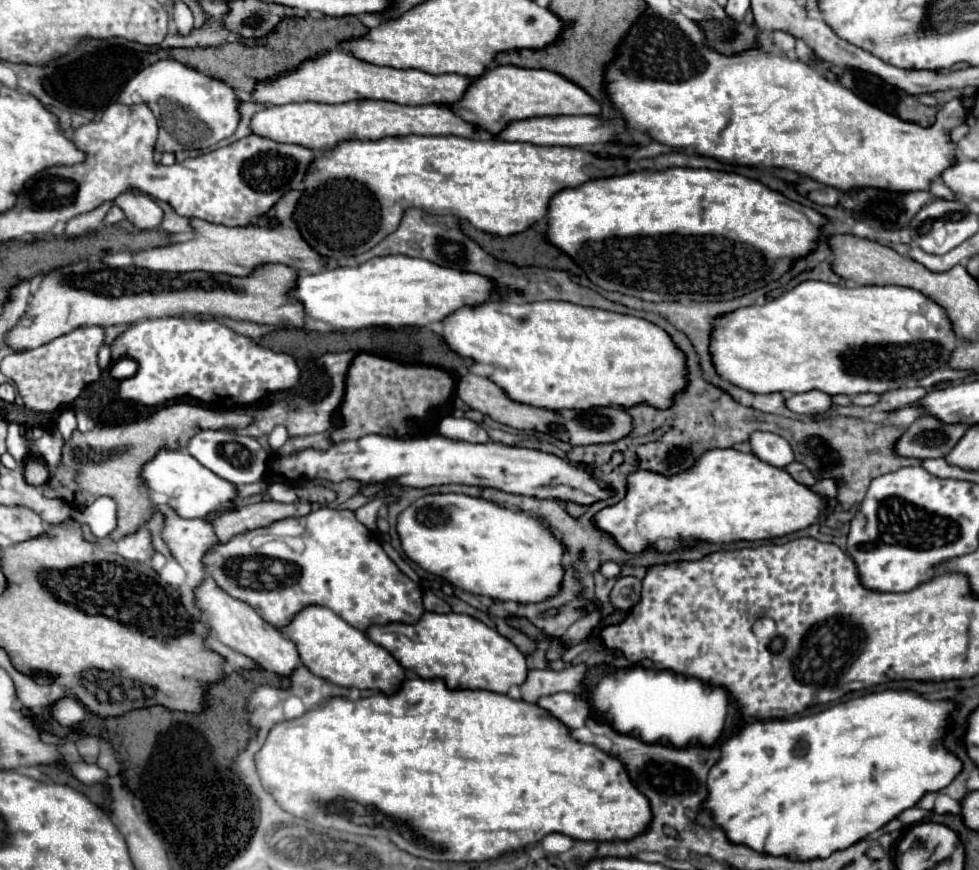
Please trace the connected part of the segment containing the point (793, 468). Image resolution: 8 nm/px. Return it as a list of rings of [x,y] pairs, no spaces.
[[[792,462],[792,464],[786,466],[786,470],[792,474],[794,480],[798,480],[798,482],[802,482],[802,484],[814,486],[814,484],[818,482],[818,478],[816,478],[816,476],[802,464],[802,462]]]

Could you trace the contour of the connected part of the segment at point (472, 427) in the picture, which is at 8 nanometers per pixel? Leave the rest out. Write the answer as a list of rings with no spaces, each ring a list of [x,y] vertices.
[[[446,416],[436,424],[438,434],[452,438],[452,440],[464,440],[464,442],[488,442],[488,434],[486,430],[468,420],[468,418],[454,418],[454,416]]]

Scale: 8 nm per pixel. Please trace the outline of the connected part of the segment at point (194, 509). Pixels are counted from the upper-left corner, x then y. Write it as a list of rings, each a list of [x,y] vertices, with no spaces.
[[[160,450],[142,470],[142,478],[148,484],[150,492],[166,492],[172,494],[178,490],[180,494],[176,498],[170,498],[170,506],[176,508],[176,512],[182,518],[198,518],[206,516],[220,508],[232,508],[232,498],[236,496],[236,490],[230,482],[222,480],[220,476],[212,474],[208,468],[200,466],[196,458],[192,458],[184,450]]]

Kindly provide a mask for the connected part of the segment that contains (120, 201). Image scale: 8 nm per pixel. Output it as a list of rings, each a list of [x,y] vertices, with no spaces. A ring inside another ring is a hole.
[[[120,194],[120,198],[116,198],[116,202],[126,218],[136,226],[136,230],[156,230],[162,224],[164,218],[164,210],[158,206],[156,200],[152,200],[146,194]]]

